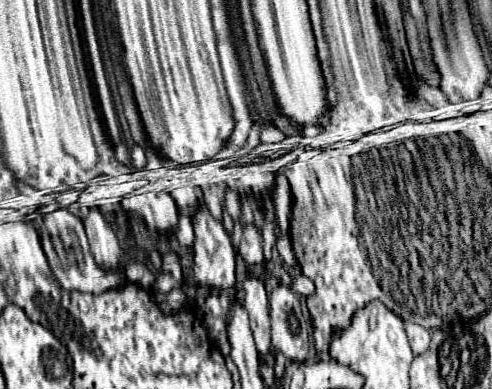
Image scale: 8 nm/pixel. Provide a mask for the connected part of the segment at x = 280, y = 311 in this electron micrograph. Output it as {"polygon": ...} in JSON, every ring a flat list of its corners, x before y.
{"polygon":[[277,286,269,296,269,314,271,314,271,342,277,352,285,358,303,364,309,360,309,324,301,314,299,300,287,286]]}

